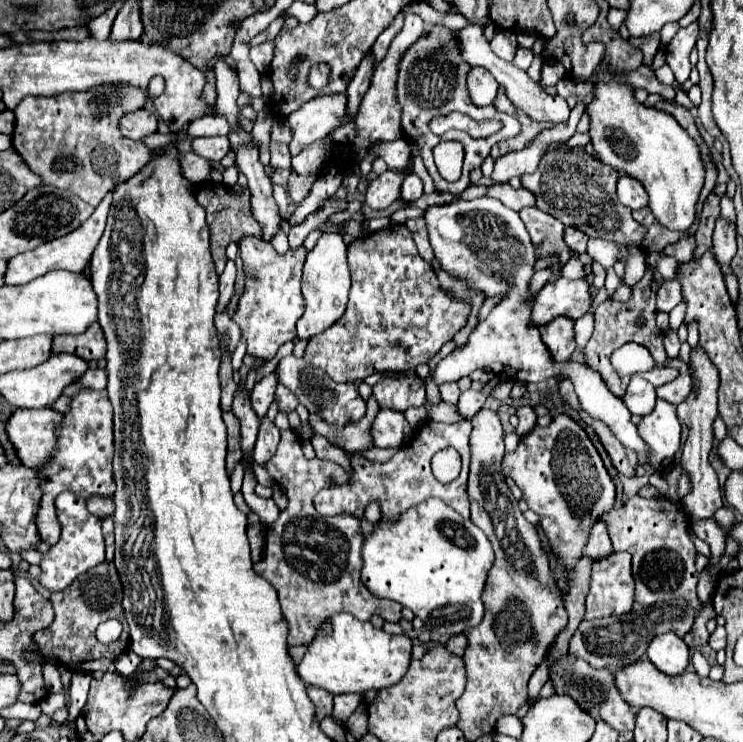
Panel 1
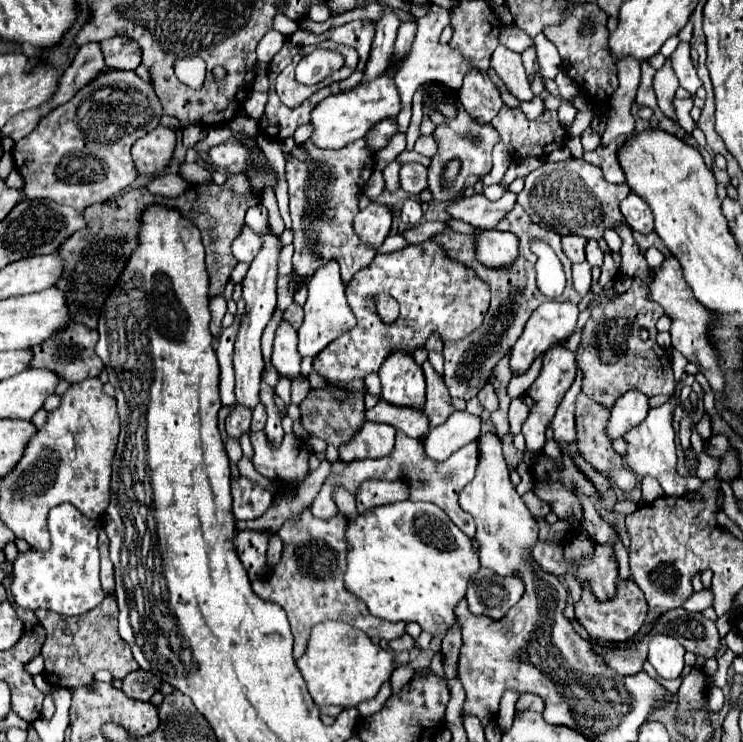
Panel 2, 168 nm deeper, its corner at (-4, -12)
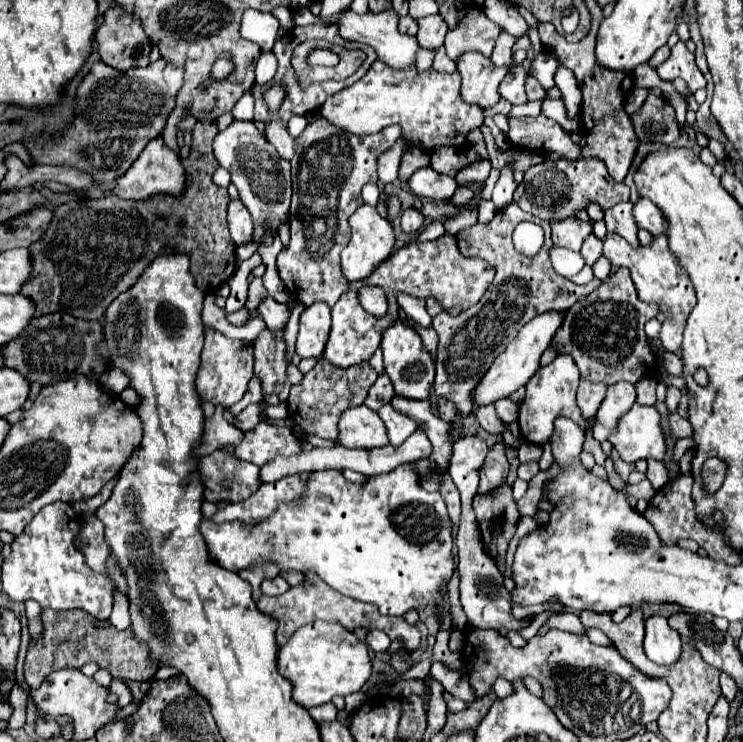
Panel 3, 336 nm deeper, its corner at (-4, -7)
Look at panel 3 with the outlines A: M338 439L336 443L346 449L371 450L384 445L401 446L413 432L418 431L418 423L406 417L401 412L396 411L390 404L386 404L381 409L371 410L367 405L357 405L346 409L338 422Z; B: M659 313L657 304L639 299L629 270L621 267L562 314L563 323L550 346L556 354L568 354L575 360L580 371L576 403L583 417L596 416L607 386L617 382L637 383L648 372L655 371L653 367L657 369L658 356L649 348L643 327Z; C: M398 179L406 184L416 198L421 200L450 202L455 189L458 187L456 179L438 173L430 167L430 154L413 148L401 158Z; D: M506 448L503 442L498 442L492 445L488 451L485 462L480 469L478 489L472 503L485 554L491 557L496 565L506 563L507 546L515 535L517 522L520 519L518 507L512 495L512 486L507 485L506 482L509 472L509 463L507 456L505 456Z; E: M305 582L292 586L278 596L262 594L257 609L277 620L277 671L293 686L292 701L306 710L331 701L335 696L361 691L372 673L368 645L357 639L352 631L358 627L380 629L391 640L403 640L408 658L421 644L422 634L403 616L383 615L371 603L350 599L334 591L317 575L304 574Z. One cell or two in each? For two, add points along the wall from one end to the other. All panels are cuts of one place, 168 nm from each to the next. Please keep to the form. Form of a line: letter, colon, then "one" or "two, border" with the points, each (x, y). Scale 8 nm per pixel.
A: two, border (377, 411), (384, 427), (390, 443)
B: two, border (580, 378), (601, 381), (606, 386)
C: two, border (429, 166), (418, 167), (408, 177), (406, 184)
D: two, border (505, 482), (484, 495), (476, 494)
E: two, border (351, 631), (338, 622), (317, 619), (301, 626), (286, 642), (279, 646)

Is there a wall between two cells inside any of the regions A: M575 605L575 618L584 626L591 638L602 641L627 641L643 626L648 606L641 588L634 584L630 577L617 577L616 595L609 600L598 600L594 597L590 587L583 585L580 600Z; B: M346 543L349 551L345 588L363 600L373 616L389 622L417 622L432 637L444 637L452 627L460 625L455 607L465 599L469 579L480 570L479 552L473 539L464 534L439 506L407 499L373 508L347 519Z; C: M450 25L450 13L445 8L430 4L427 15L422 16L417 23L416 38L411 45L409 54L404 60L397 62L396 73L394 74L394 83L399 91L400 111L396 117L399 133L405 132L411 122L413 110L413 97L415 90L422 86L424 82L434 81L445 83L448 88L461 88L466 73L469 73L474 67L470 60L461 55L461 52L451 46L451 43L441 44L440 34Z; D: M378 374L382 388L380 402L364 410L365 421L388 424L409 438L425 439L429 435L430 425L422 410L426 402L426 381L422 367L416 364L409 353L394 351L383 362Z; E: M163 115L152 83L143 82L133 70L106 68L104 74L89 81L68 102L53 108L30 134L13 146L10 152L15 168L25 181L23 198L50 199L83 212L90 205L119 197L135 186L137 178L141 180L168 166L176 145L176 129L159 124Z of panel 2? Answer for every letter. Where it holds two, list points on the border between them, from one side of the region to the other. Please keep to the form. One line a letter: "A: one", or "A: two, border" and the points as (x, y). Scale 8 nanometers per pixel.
A: one
B: one
C: one
D: two, border (380, 399), (382, 398), (386, 402), (398, 406), (421, 409)
E: two, border (160, 125), (145, 133), (130, 147), (129, 153), (141, 177)

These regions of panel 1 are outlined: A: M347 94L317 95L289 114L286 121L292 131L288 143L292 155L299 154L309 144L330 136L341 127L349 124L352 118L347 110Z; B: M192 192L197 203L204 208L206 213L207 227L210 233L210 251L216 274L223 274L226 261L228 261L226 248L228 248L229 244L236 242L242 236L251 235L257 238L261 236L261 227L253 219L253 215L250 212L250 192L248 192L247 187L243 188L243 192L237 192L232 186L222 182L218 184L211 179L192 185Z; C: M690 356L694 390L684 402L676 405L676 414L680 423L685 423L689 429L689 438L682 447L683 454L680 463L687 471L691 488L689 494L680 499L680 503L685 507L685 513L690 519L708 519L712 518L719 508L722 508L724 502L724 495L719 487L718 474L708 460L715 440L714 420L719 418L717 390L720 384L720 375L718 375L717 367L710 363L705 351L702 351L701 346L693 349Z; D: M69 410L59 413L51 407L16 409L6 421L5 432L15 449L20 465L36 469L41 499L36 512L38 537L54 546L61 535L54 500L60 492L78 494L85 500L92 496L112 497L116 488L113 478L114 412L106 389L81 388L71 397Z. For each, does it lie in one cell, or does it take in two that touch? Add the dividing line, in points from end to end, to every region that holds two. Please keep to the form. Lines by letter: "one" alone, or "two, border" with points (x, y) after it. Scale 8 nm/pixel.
A: one
B: one
C: one
D: two, border (62, 413), (55, 430), (55, 445), (45, 463), (37, 470)

